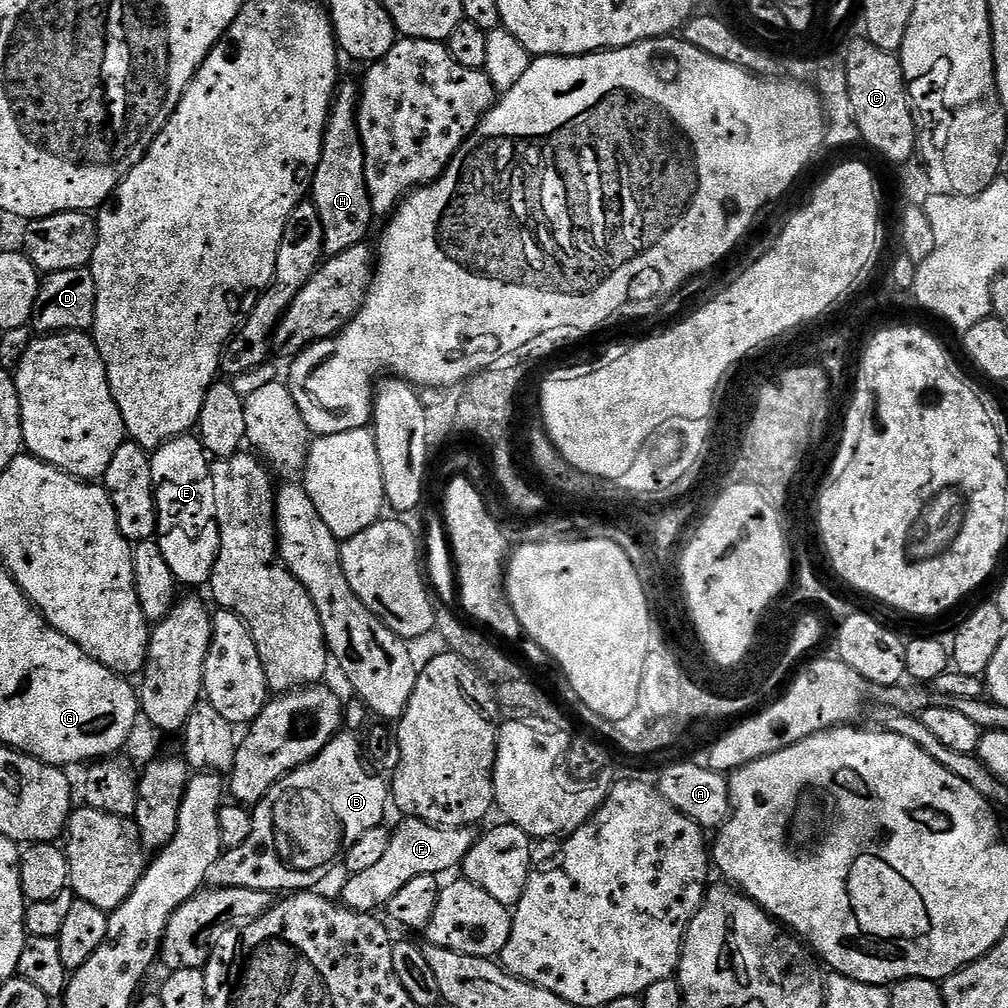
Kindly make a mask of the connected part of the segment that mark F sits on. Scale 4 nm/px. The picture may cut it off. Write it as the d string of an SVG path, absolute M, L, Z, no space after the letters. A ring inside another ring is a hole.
M411 818L401 819L401 824L394 828L390 838L390 846L386 846L386 854L374 866L361 872L353 872L344 884L342 903L345 908L353 908L356 912L375 913L376 908L383 909L410 882L410 878L423 876L439 877L440 872L448 872L451 868L459 869L468 852L478 837L475 827L440 828L437 824L428 824L424 820Z

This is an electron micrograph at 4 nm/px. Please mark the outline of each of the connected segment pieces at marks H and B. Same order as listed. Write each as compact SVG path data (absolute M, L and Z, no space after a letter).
M341 83L337 87L324 131L322 154L312 179L310 200L322 222L325 257L337 256L342 250L350 250L350 246L365 243L374 223L370 194L366 190L366 158L356 121L356 105L359 103L360 88L357 85Z
M346 730L338 731L316 757L282 777L251 809L250 838L246 838L242 846L227 849L218 857L207 883L214 888L245 888L273 894L315 889L316 883L326 879L328 871L341 863L351 844L358 842L366 830L374 830L385 823L384 811L390 808L389 781L375 776L364 762L361 742L359 744Z

